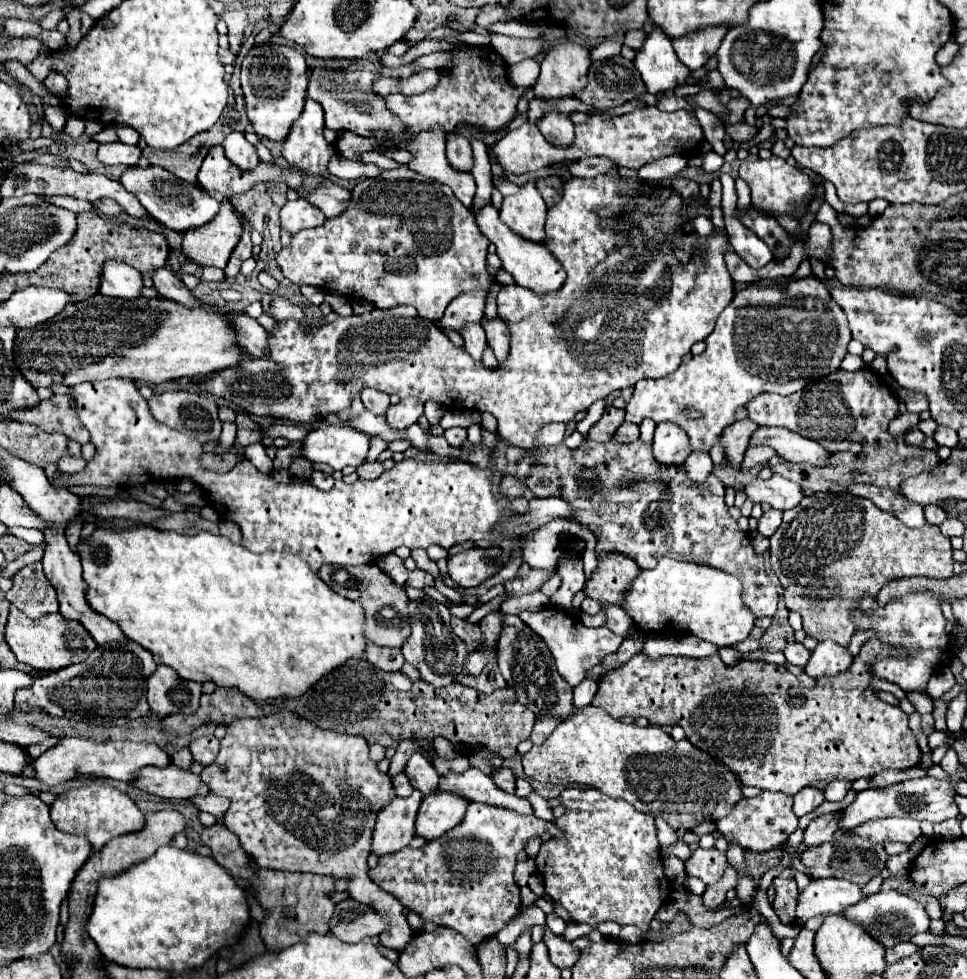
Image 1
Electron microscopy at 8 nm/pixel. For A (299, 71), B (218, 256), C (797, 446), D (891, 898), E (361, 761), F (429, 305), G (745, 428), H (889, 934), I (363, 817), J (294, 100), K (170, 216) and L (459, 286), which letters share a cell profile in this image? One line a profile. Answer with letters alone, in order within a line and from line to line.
A J
B
C
D H
E I
F L
G
K

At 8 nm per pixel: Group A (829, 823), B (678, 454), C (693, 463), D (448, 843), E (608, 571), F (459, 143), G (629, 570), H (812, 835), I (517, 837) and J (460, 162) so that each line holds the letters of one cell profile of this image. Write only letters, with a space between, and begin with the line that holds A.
A H
B
C
D I
E G
F J

